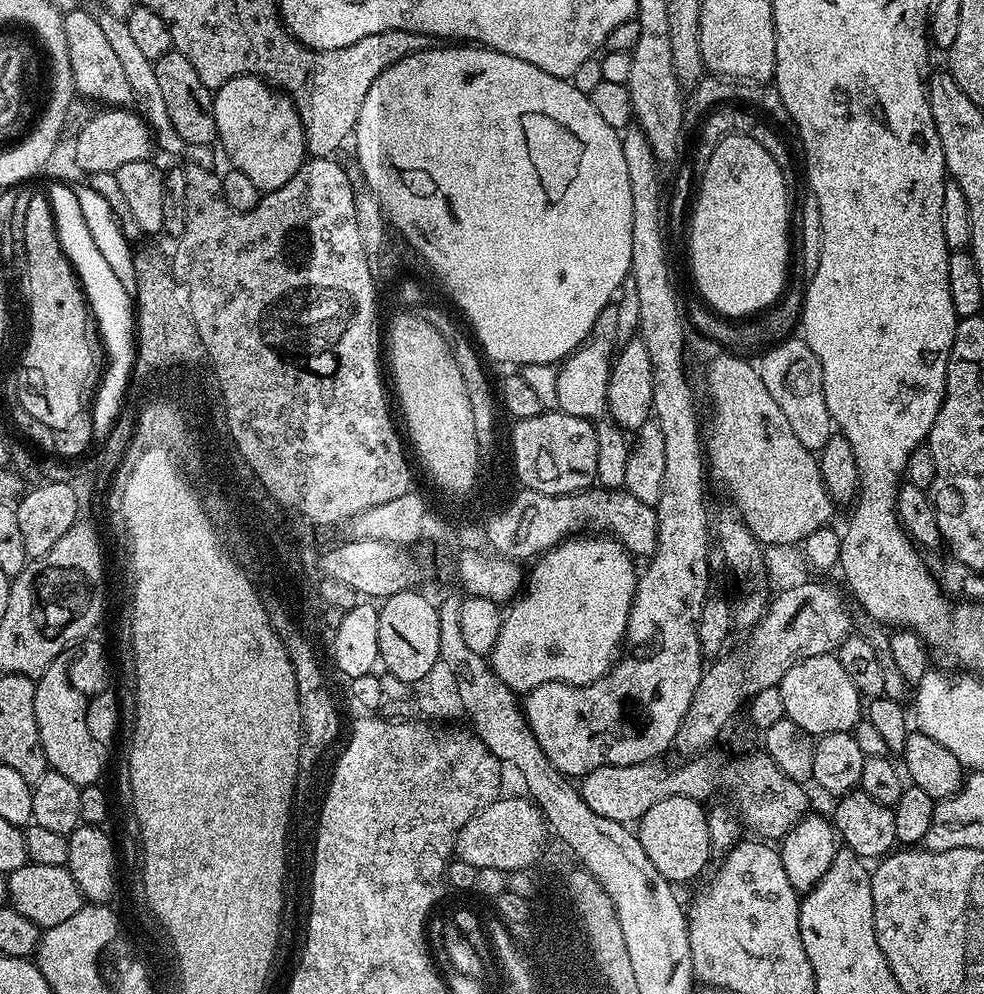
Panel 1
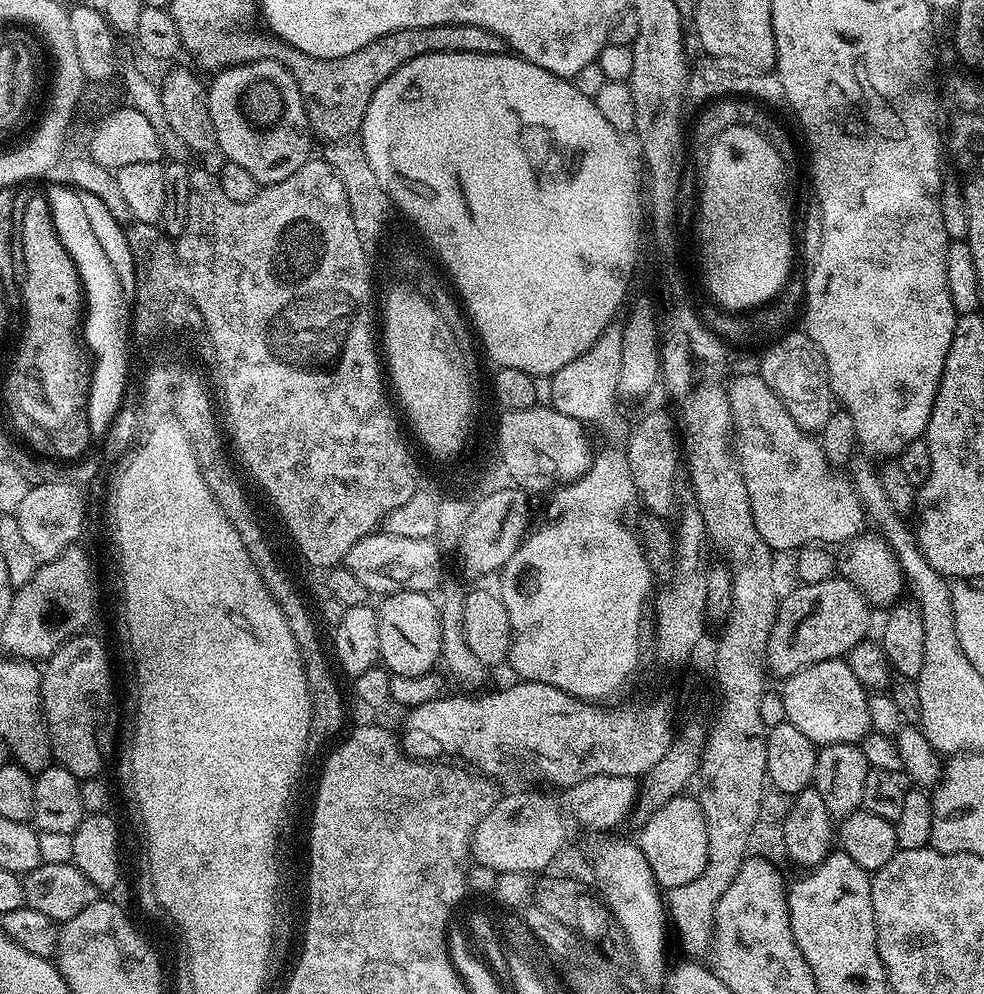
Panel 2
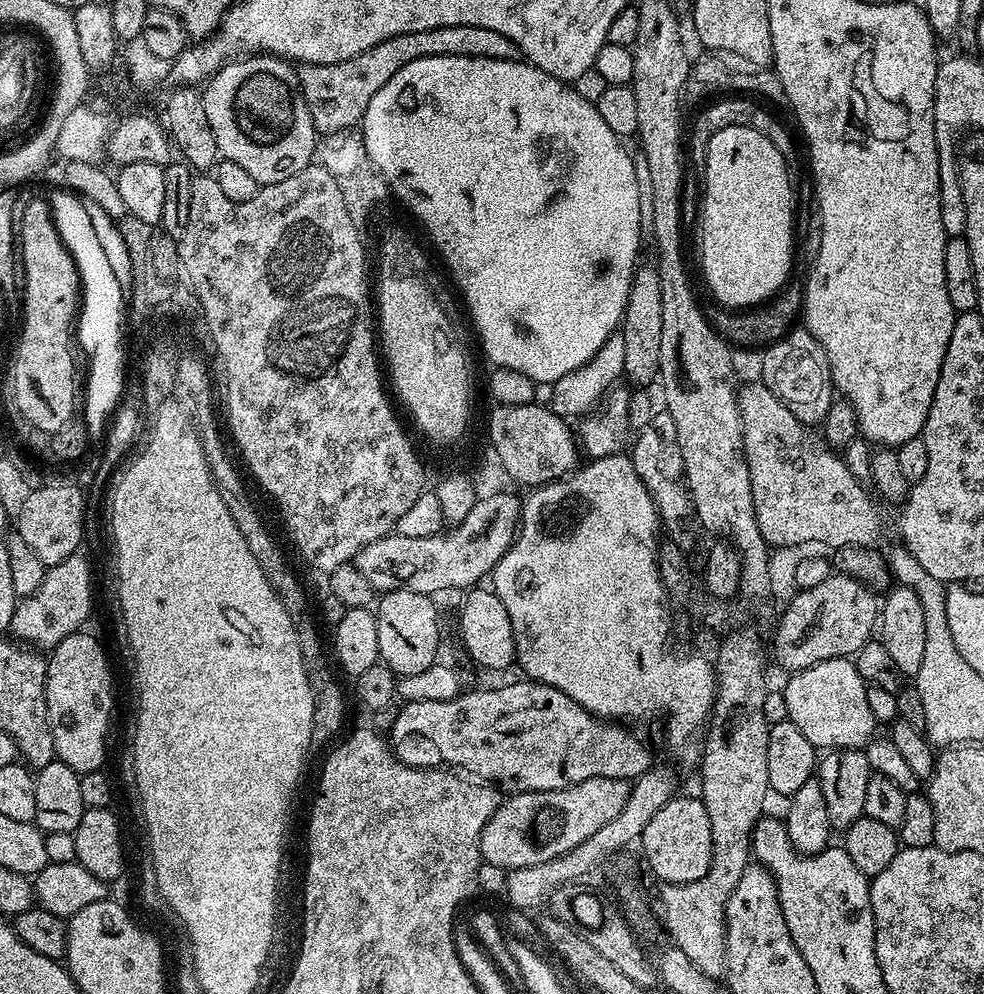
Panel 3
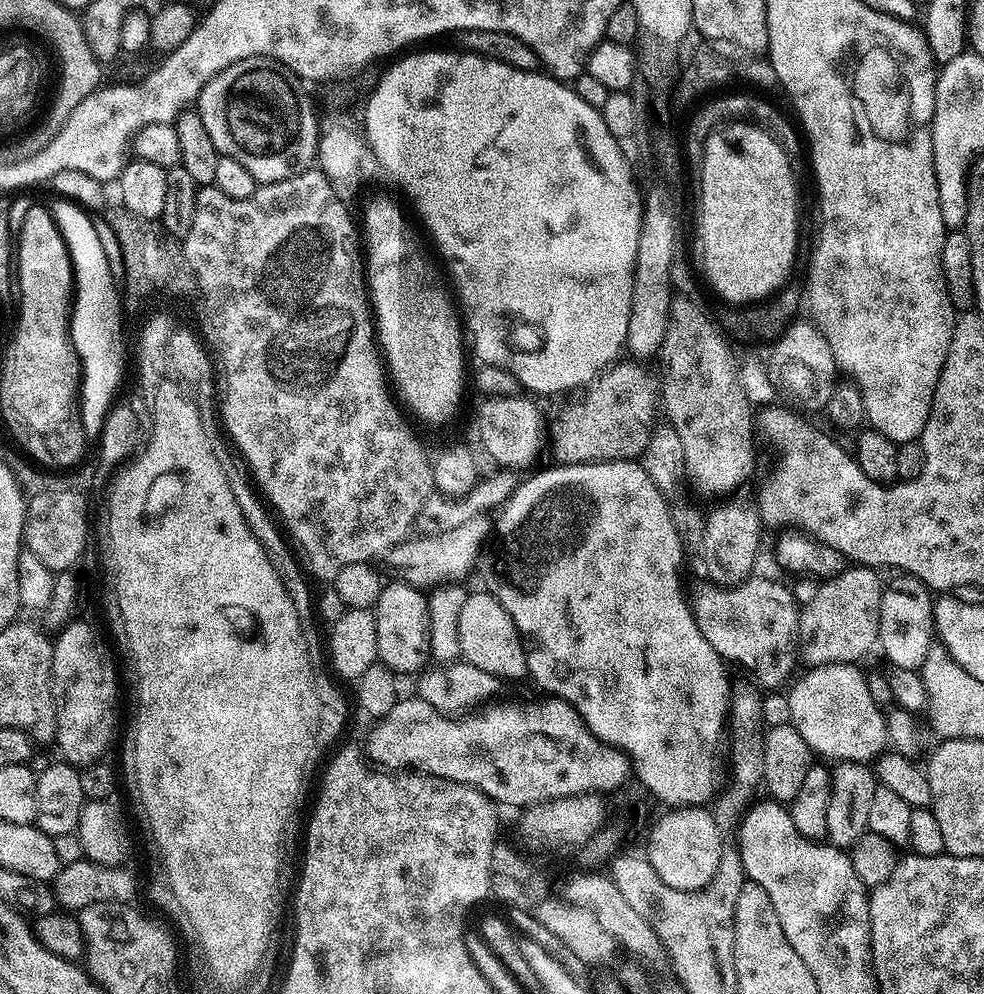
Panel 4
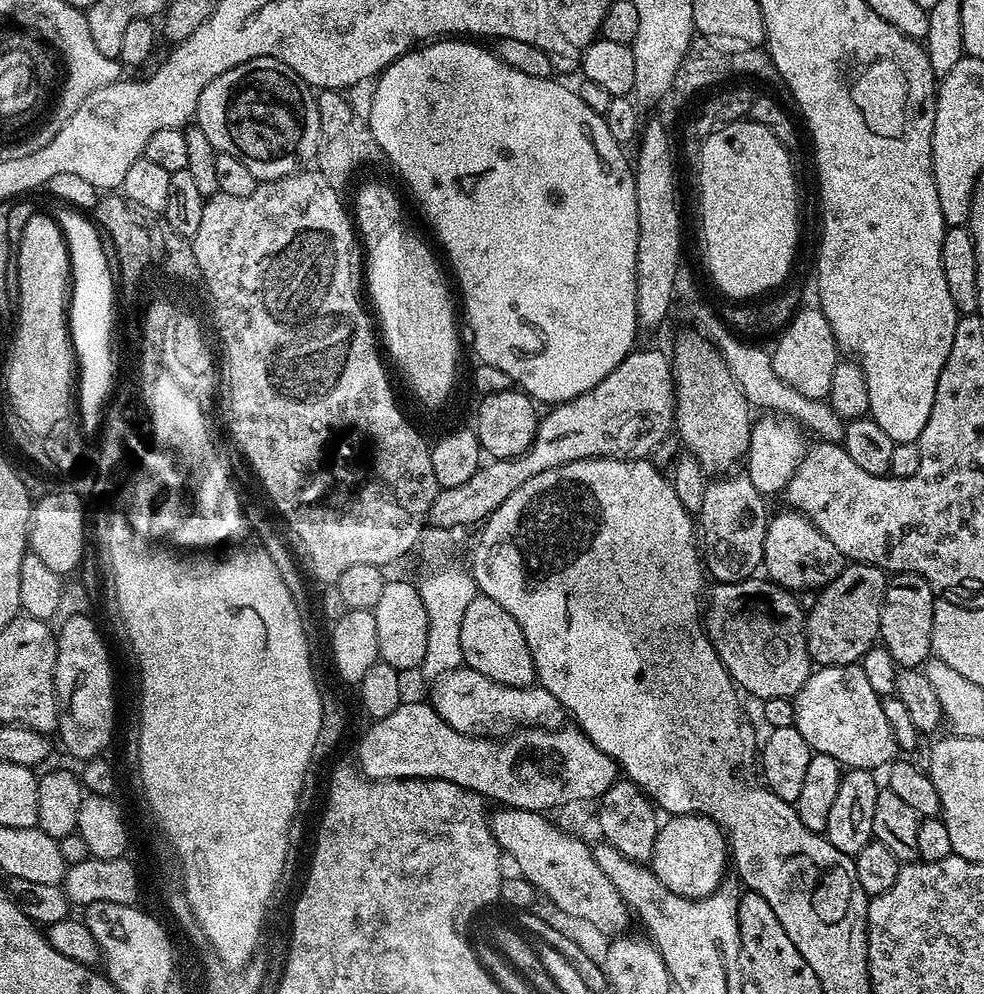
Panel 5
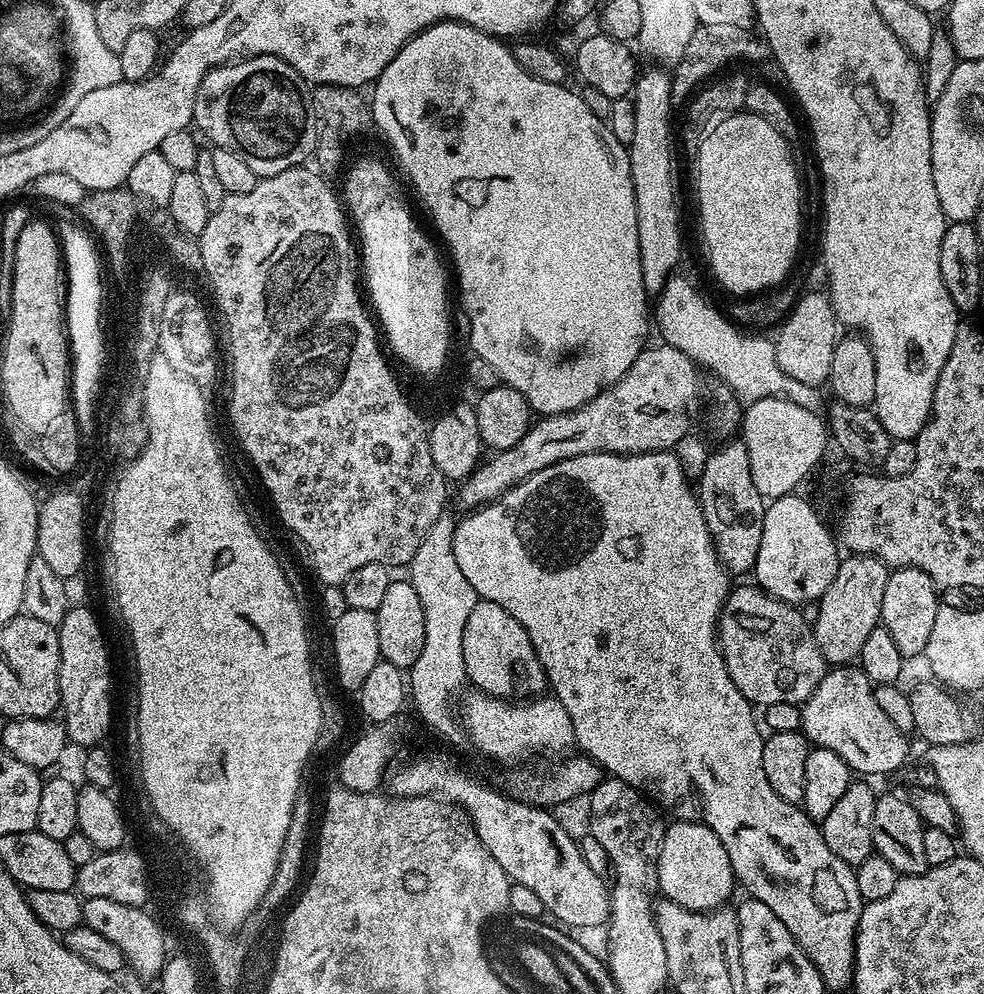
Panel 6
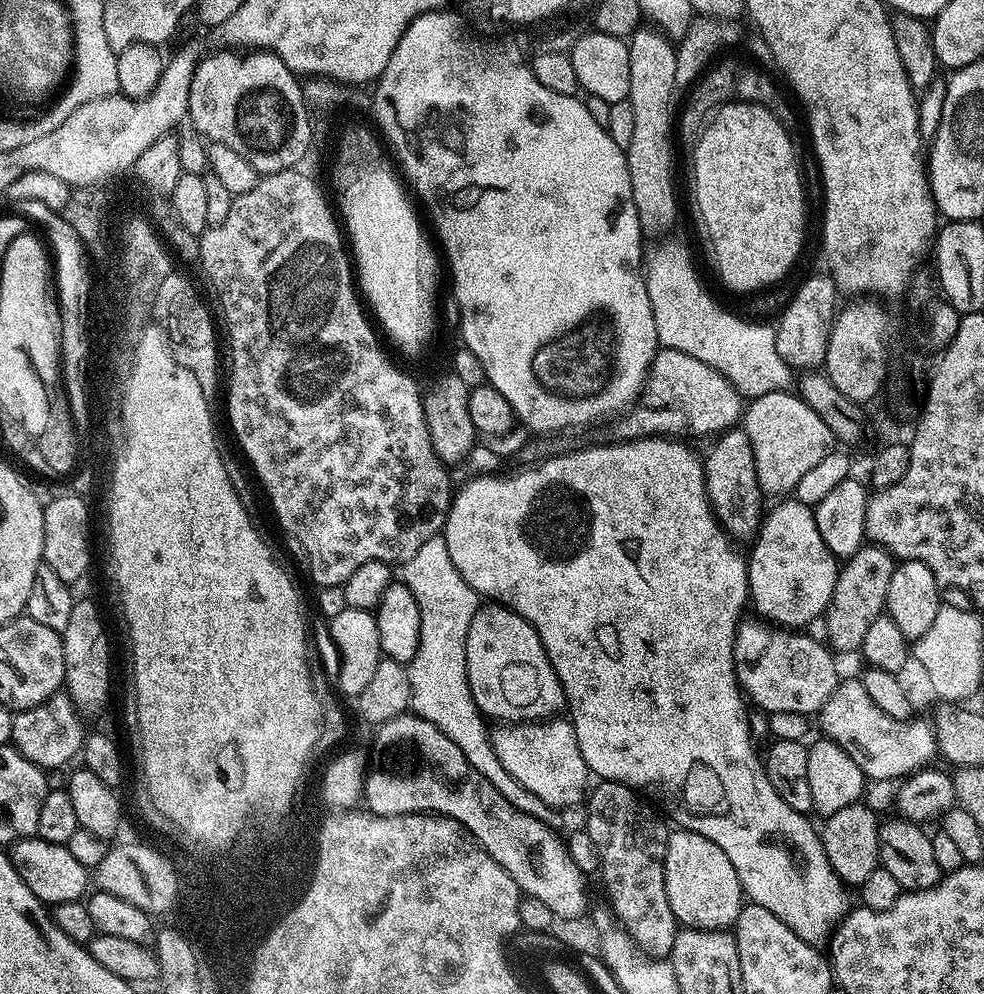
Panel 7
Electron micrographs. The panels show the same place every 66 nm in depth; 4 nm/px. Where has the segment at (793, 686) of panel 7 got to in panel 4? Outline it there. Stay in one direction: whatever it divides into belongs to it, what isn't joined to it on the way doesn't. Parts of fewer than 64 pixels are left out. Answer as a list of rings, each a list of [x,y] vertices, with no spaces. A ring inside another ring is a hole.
[[[759,574],[733,588],[703,583],[690,592],[692,617],[698,622],[698,630],[702,630],[702,638],[714,646],[721,660],[749,668],[751,679],[761,689],[779,689],[792,667],[798,664],[796,626],[800,621],[800,608],[791,587],[776,580],[763,580]]]

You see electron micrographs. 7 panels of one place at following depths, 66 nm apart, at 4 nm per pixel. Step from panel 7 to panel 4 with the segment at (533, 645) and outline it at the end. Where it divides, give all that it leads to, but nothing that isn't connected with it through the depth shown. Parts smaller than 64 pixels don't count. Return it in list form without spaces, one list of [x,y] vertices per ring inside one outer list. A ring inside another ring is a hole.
[[[487,590],[469,591],[462,602],[462,614],[458,614],[458,642],[463,663],[478,666],[486,674],[494,674],[497,681],[520,680],[528,676],[528,649],[514,618],[506,614],[502,602]]]

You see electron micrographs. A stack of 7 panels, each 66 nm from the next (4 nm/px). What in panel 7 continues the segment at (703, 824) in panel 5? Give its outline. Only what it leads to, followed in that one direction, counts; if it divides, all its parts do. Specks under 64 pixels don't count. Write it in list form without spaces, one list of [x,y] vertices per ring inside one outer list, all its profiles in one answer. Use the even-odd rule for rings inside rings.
[[[676,830],[669,835],[665,854],[665,884],[669,907],[681,925],[728,930],[742,907],[742,893],[734,862],[726,858],[722,846],[697,832]]]

